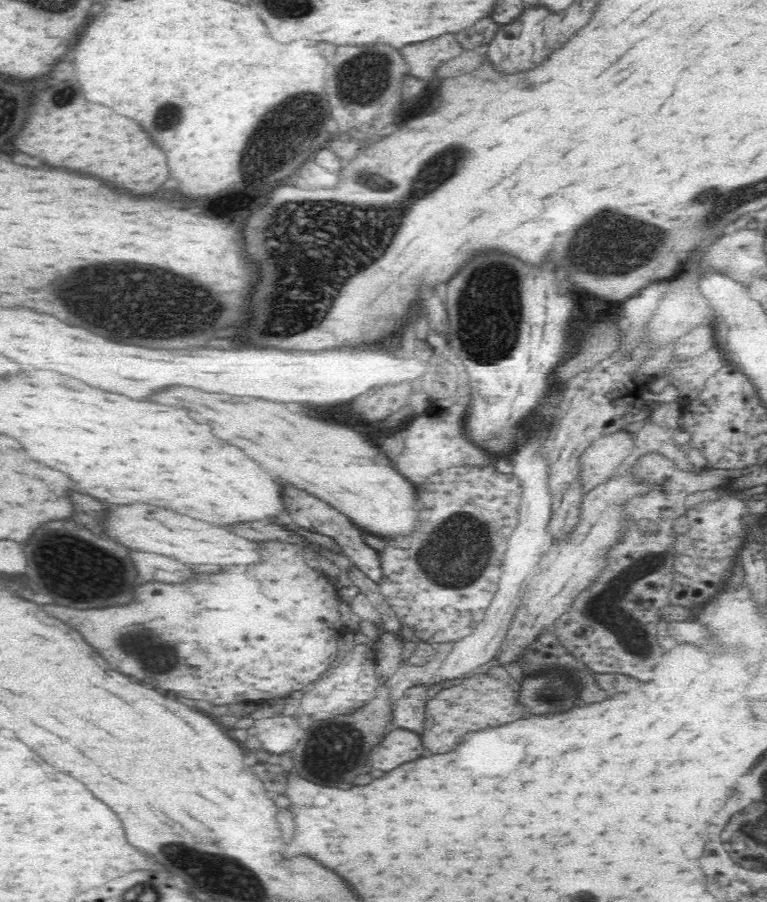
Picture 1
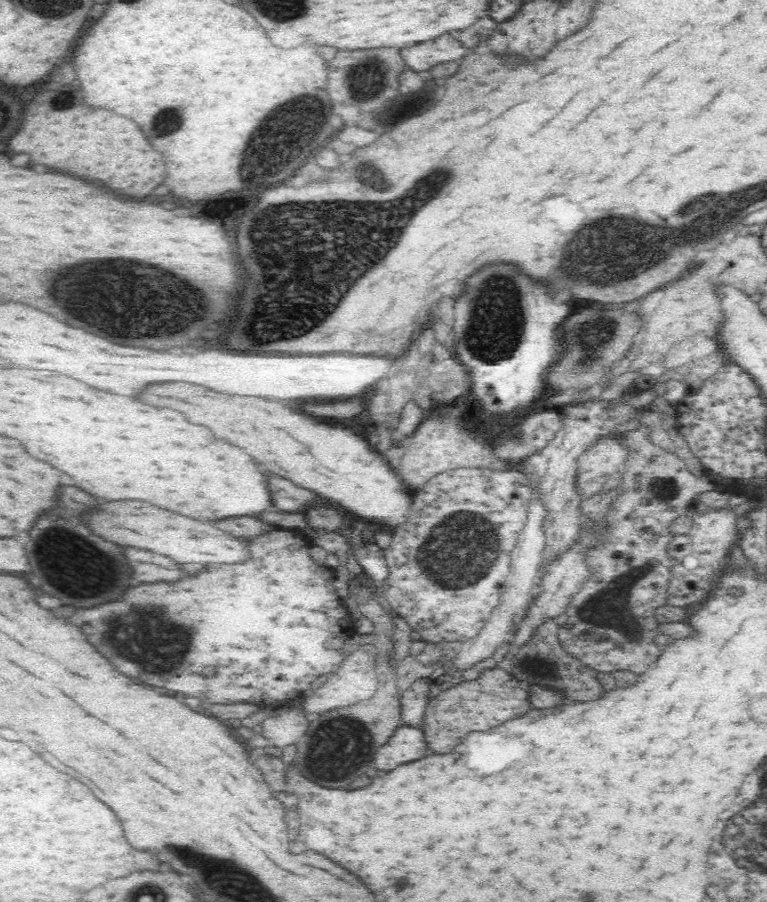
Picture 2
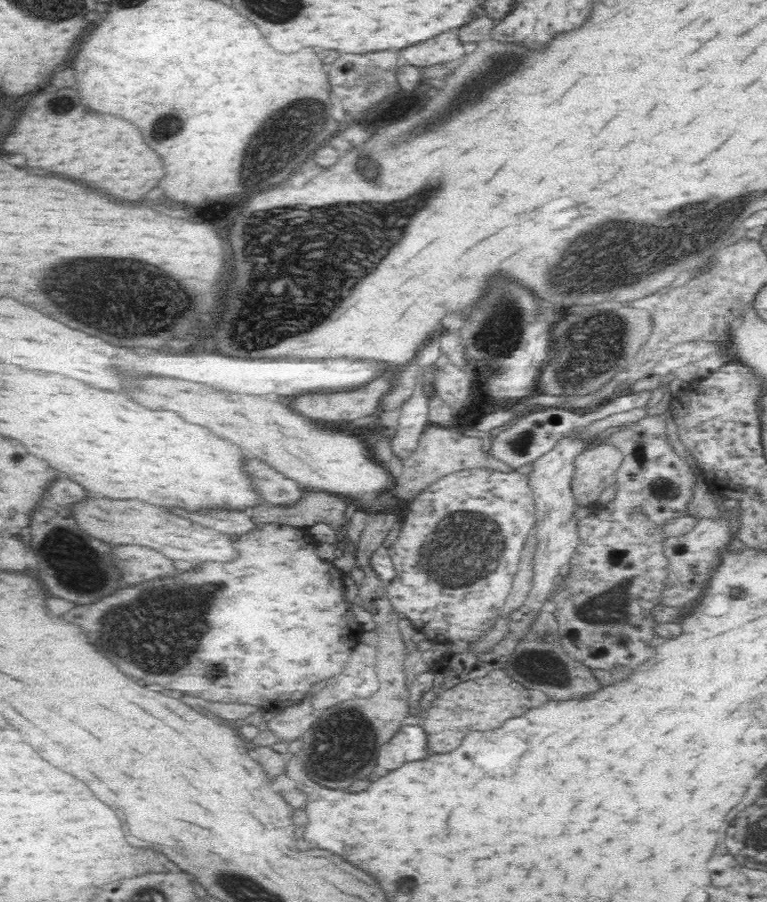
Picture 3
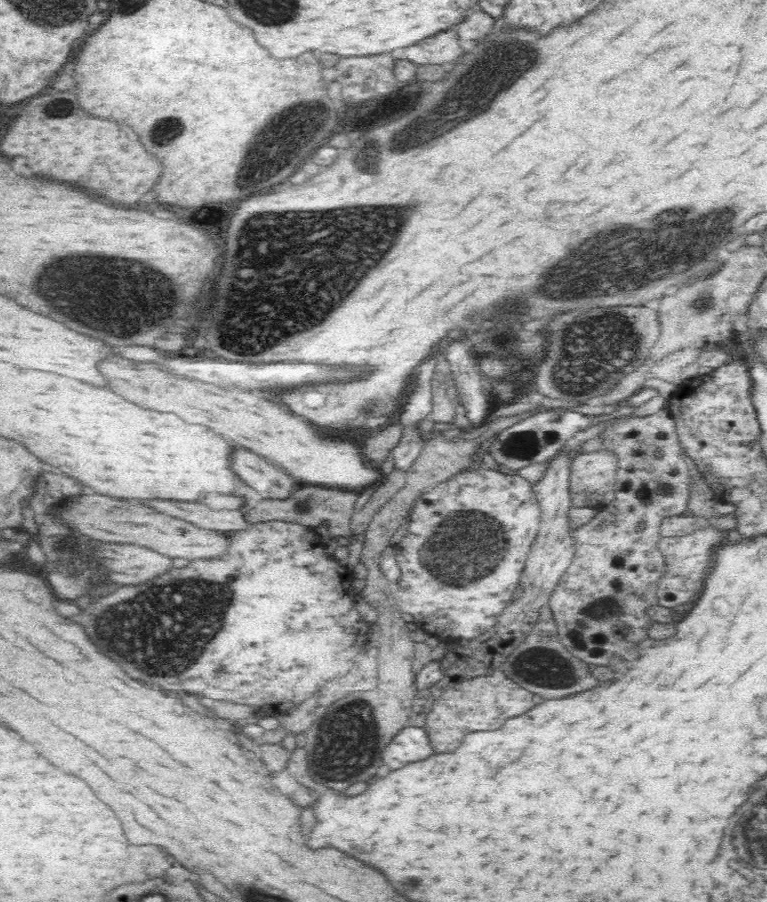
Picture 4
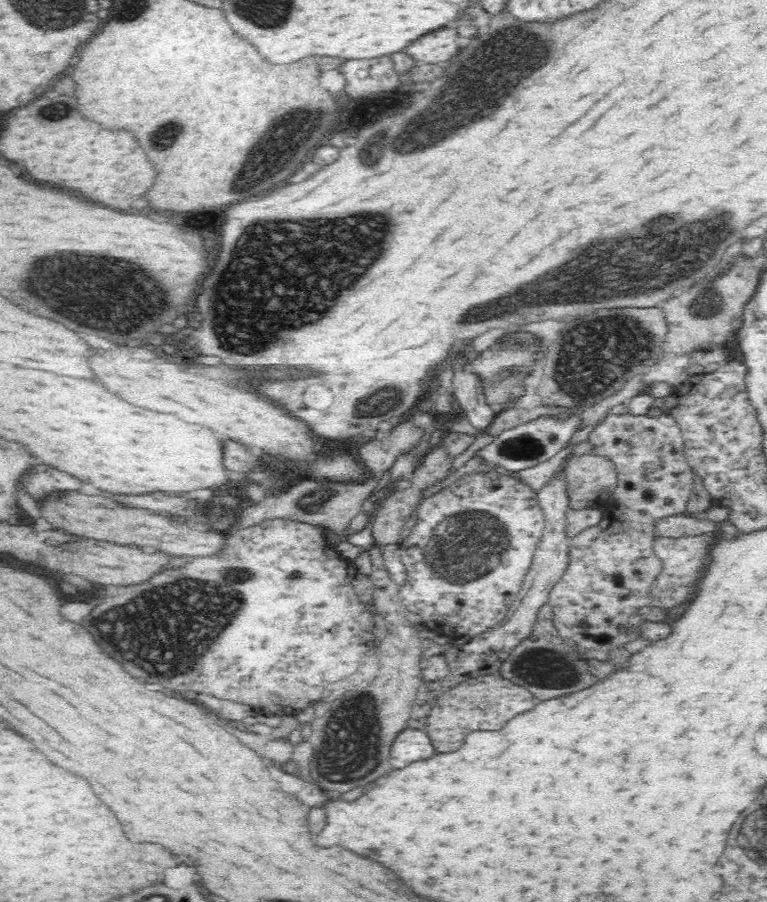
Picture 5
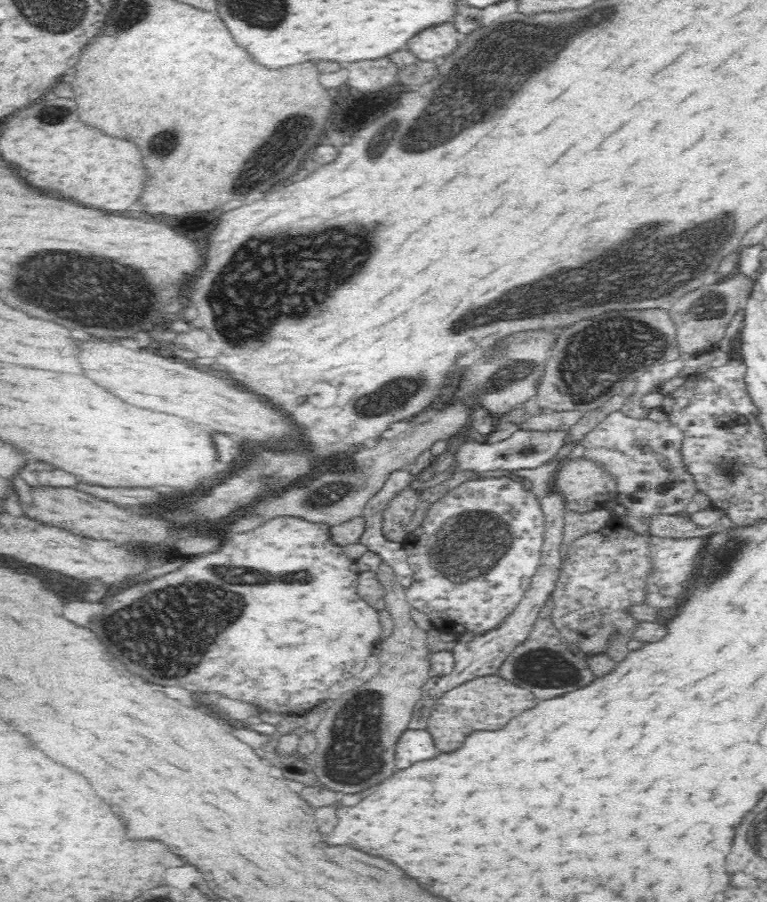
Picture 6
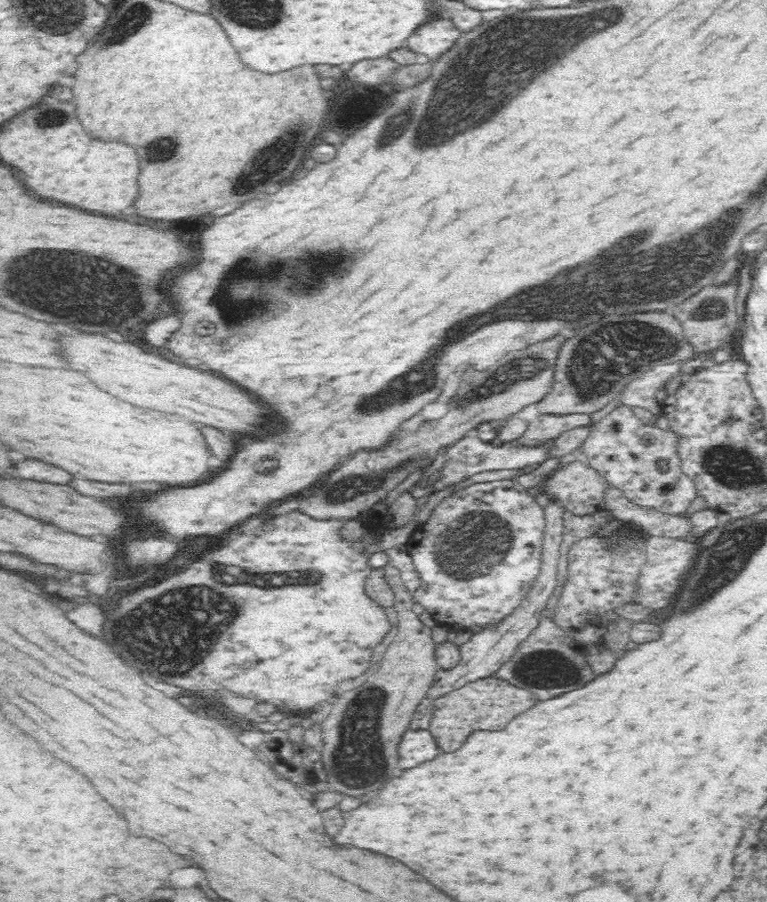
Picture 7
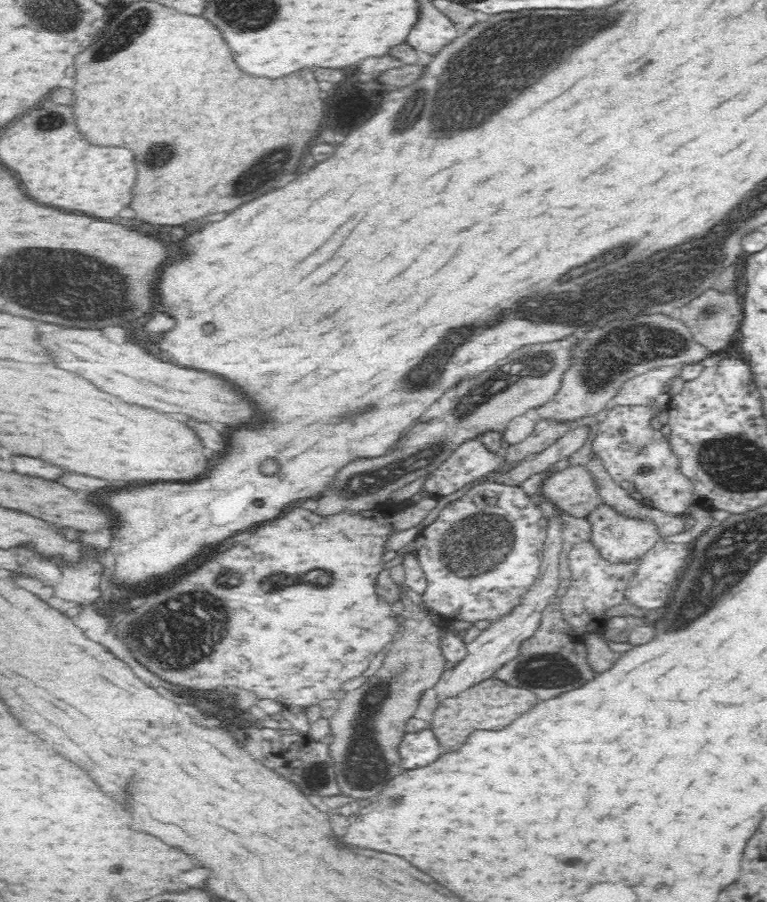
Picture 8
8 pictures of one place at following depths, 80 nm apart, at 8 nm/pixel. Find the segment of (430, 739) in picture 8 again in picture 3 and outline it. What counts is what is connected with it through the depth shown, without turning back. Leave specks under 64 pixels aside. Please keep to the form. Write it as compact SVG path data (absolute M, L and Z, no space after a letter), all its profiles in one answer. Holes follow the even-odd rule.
M402 726L400 732L378 748L376 766L384 770L400 768L404 762L414 762L426 756L426 734L418 726Z

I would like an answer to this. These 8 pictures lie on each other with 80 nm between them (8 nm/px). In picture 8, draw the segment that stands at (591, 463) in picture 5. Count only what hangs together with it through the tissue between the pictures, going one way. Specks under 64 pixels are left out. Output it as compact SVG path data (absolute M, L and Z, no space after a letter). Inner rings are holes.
M586 466L558 467L543 480L539 489L540 498L552 501L561 510L575 517L588 517L589 512L602 505L603 498L597 490L594 476Z

